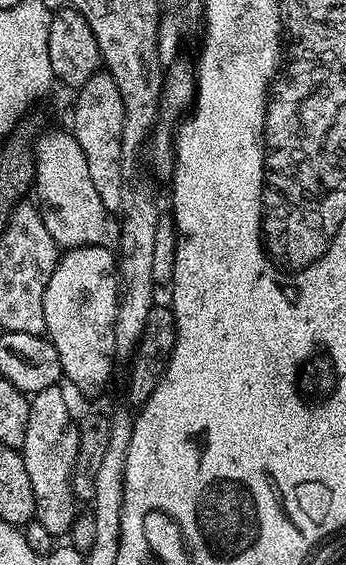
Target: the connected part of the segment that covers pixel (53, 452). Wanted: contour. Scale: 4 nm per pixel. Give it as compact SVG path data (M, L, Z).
M54 386L32 393L27 438L23 438L23 446L19 449L23 466L27 466L27 478L31 478L31 490L35 490L36 523L41 524L43 530L47 530L54 538L69 534L79 515L79 501L69 483L75 458L79 454L81 429L75 416L73 420L73 412L59 389L60 387Z

